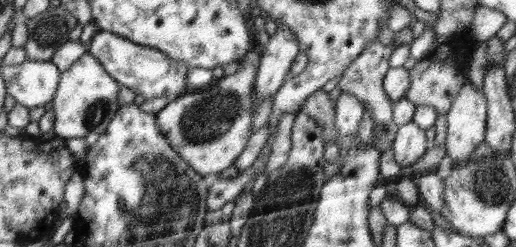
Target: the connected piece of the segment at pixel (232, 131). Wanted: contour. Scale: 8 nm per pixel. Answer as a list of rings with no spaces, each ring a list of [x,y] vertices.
[[[252,45],[236,73],[214,79],[196,92],[182,93],[157,113],[156,125],[170,147],[201,176],[218,174],[233,165],[252,135],[253,87],[262,48]]]

